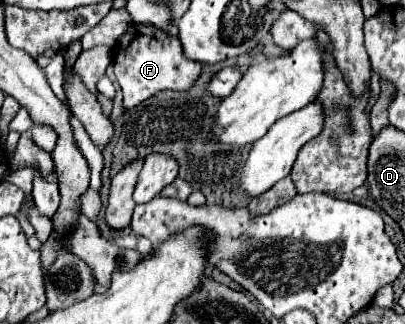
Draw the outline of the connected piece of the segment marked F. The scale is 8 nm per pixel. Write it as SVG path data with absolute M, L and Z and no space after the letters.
M131 25L127 33L119 37L119 43L115 47L113 67L115 67L115 77L123 91L125 109L131 109L165 89L187 91L201 75L201 65L197 65L195 61L185 61L177 37L151 25Z

